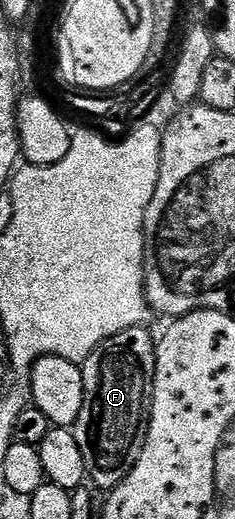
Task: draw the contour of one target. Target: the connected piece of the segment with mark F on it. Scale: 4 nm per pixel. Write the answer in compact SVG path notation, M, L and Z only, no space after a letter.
M148 327L123 330L111 338L107 338L85 360L81 369L83 374L83 410L79 418L73 423L72 432L75 442L79 442L79 451L83 454L83 462L88 479L93 480L92 487L97 490L112 490L131 474L139 454L143 450L145 435L149 429L147 415L147 401L153 390L155 366L157 365L157 346L155 336L149 333Z

